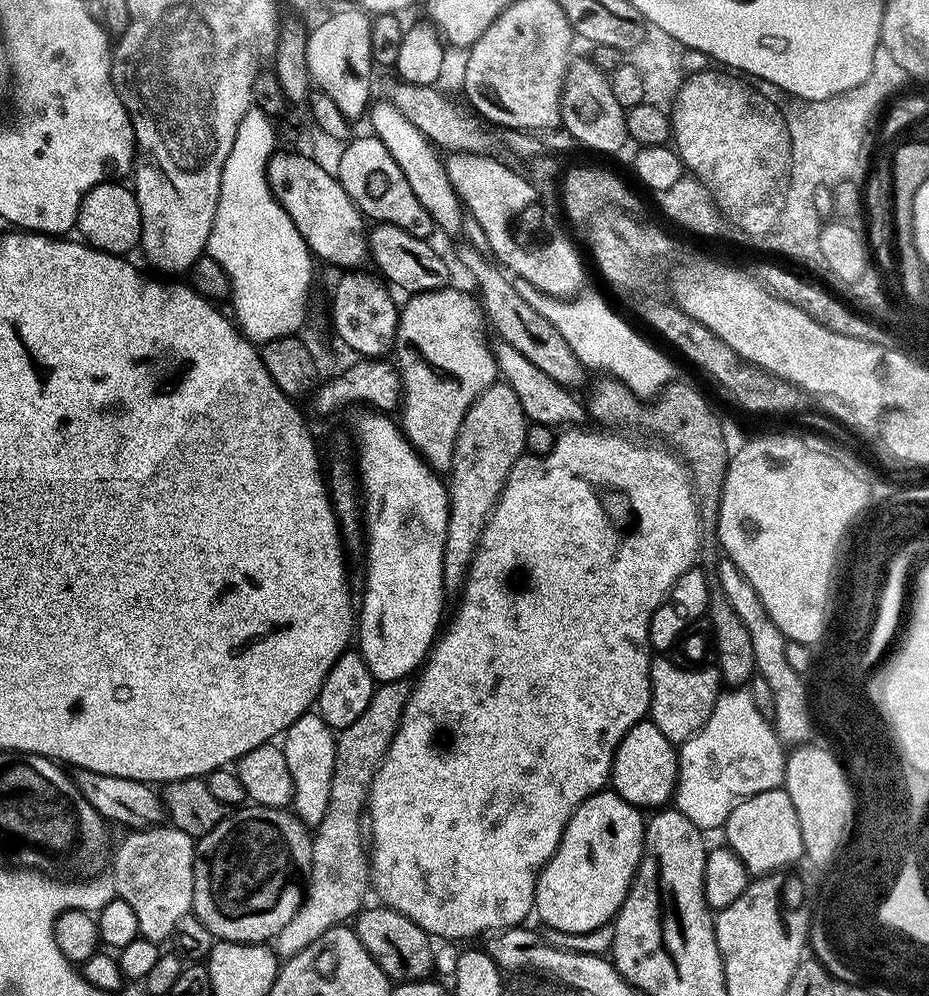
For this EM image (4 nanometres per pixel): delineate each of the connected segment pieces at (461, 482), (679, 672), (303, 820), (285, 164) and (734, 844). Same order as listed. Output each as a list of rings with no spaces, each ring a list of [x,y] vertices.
[[[500,374],[493,379],[486,389],[468,405],[468,410],[460,423],[453,443],[452,460],[446,473],[448,485],[448,521],[446,522],[446,542],[444,543],[444,566],[449,573],[461,571],[462,565],[469,556],[469,548],[480,527],[481,519],[493,498],[497,484],[503,479],[504,472],[516,461],[517,456],[525,451],[524,443],[528,440],[530,425],[526,418],[526,406],[522,406],[522,398],[518,394],[518,386],[514,386],[512,377]]]
[[[665,659],[656,669],[655,727],[661,728],[679,745],[692,741],[708,728],[729,684],[730,677],[723,666],[685,666],[675,659]]]
[[[301,722],[294,731],[288,733],[282,747],[286,758],[286,778],[289,788],[286,808],[291,812],[296,825],[306,834],[311,834],[318,830],[318,826],[322,826],[322,817],[326,814],[326,798],[330,798],[332,781],[334,744],[319,723]]]
[[[296,150],[275,151],[265,163],[264,178],[267,189],[275,203],[281,208],[289,223],[304,241],[305,247],[317,255],[323,263],[331,264],[337,269],[364,266],[368,260],[366,234],[364,234],[365,215],[346,194],[345,188],[338,178],[330,176],[321,166],[316,164],[311,155],[302,155]]]
[[[783,787],[758,793],[739,804],[727,818],[722,832],[726,834],[725,843],[753,875],[779,871],[786,867],[784,865],[802,860],[804,856],[804,833],[800,826],[799,809],[795,797]]]

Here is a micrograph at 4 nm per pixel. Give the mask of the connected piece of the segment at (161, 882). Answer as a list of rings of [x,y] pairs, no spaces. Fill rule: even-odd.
[[[167,822],[136,828],[121,839],[116,852],[116,886],[119,895],[138,910],[144,931],[167,937],[169,930],[192,907],[197,837]]]

